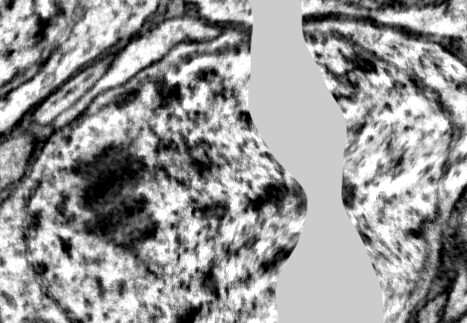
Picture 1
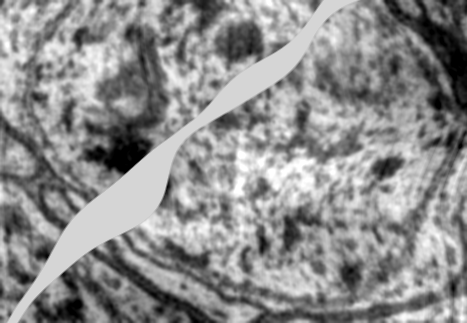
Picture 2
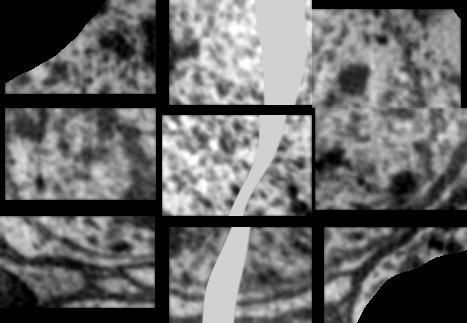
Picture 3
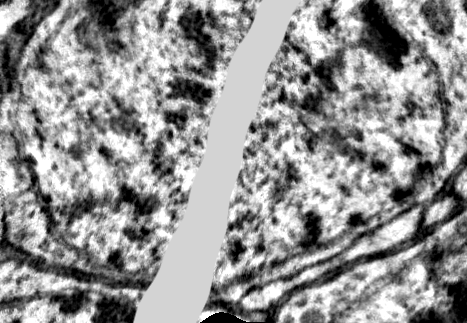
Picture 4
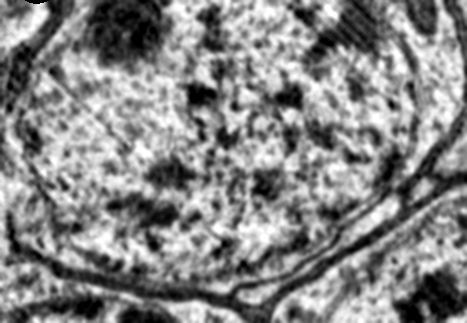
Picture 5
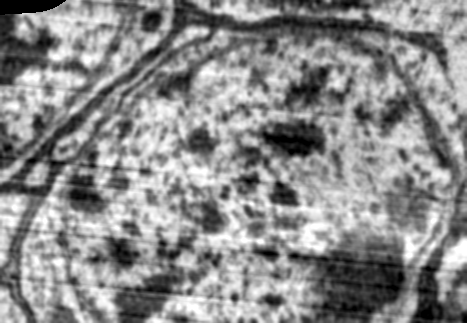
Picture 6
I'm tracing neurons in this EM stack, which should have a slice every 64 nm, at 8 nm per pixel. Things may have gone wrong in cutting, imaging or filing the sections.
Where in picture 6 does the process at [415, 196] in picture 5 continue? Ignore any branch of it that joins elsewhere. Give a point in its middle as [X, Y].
[37, 175]

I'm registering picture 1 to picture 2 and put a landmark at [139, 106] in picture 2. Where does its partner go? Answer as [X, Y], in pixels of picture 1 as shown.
[130, 219]

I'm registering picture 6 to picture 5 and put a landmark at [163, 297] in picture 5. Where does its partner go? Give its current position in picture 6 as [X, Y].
[283, 17]

